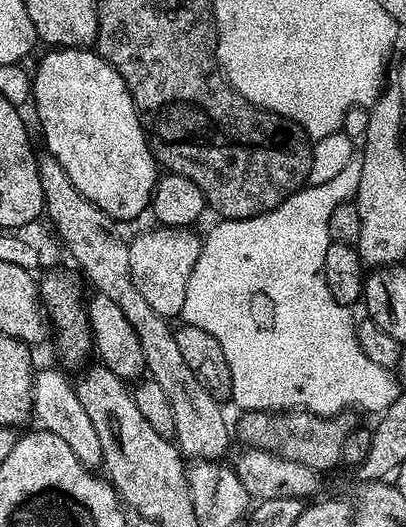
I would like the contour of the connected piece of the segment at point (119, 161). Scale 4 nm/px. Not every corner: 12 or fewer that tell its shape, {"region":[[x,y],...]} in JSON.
{"region":[[46,50],[44,150],[109,216],[150,210],[159,164],[116,69]]}

